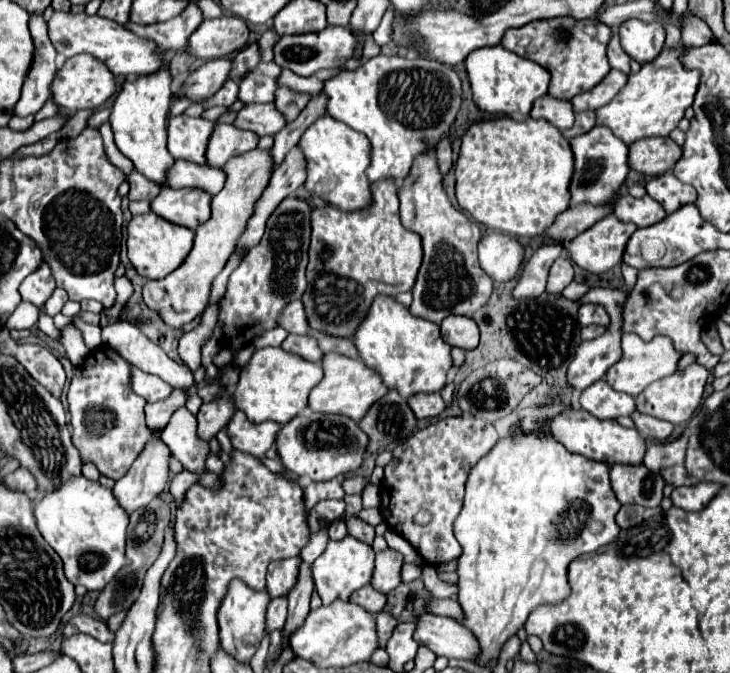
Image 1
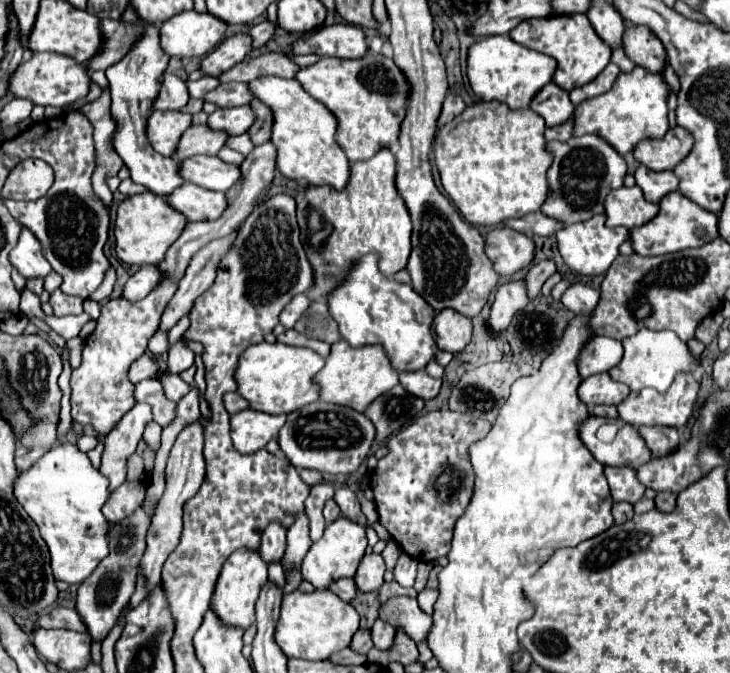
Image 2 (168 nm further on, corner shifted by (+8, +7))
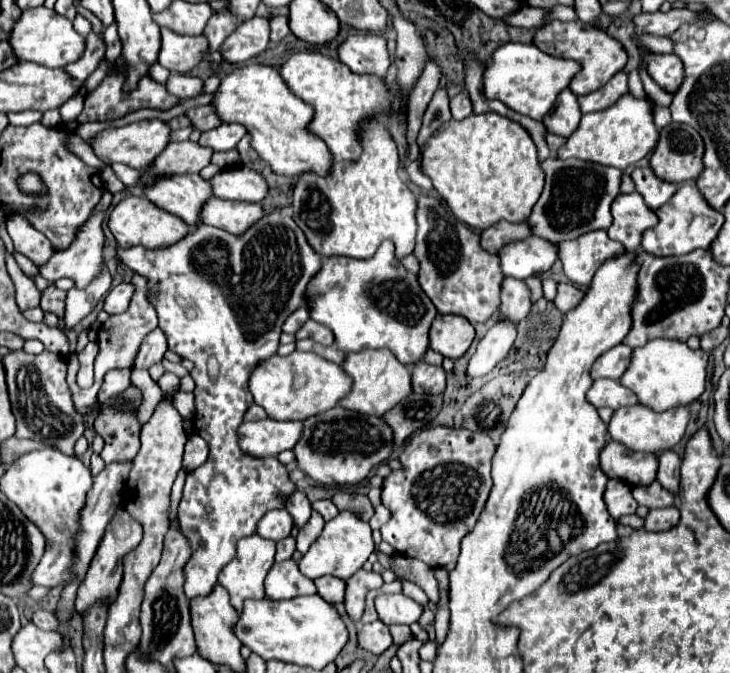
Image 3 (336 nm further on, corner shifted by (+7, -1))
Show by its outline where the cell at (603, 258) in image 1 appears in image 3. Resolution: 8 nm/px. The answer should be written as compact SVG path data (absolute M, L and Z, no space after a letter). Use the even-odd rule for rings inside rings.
M593 230L587 234L581 234L575 240L567 240L559 244L561 250L561 262L565 276L579 286L589 286L599 266L623 252L621 242L611 240L605 230Z

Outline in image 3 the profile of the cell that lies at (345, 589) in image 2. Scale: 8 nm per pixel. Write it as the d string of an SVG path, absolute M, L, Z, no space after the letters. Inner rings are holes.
M321 576L315 580L315 586L317 586L317 594L333 604L333 602L343 602L343 594L345 594L345 582L341 578L335 578L335 576Z

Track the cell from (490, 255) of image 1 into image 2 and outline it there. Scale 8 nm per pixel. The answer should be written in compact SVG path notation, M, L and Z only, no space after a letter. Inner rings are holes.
M500 226L486 236L486 256L500 276L512 276L534 258L534 242L526 234Z

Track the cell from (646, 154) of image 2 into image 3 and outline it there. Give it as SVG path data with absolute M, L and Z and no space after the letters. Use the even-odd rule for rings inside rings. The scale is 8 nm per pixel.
M671 122L659 132L651 166L665 182L695 182L703 172L703 152L705 144L695 128Z

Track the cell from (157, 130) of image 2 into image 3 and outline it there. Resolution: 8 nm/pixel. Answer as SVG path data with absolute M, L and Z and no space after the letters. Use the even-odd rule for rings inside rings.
M141 120L141 122L121 126L121 128L111 126L111 128L105 128L91 138L91 148L97 154L97 158L103 160L105 164L121 162L121 164L127 164L131 168L137 168L137 170L143 168L145 170L153 162L153 158L157 154L161 154L161 150L167 146L169 132L171 132L169 126L161 120Z

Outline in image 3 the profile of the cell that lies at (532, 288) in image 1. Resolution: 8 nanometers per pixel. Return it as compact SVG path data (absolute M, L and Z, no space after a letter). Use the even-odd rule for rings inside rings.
M497 322L477 344L477 350L467 366L467 374L471 378L487 376L507 356L513 346L515 334L517 326L505 326L505 322Z

